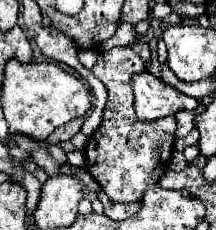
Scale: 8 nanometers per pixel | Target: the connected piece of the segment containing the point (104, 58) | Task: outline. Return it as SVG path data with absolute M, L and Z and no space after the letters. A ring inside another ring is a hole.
M115 47L109 53L101 53L91 69L93 75L105 83L109 99L99 129L87 141L87 171L111 201L141 201L143 193L159 181L171 163L177 117L167 115L163 119L141 123L133 111L133 87L129 81L133 73L143 73L143 69L145 61L131 47Z

